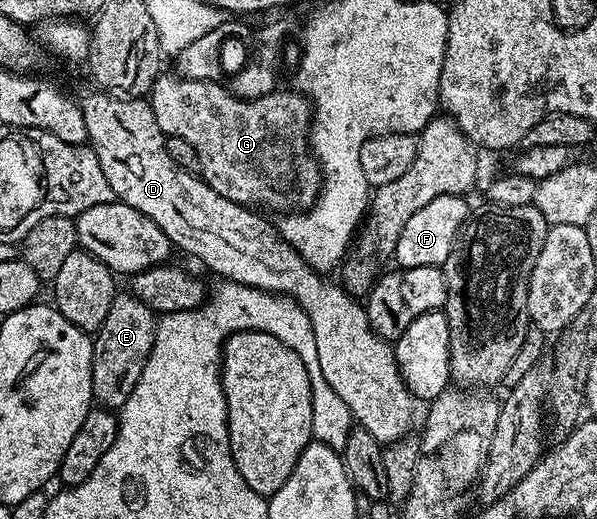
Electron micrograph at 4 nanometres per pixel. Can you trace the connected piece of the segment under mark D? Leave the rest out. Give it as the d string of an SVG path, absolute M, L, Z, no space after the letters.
M114 92L97 93L81 99L80 105L88 145L96 152L100 168L104 168L104 176L108 176L108 184L112 184L115 199L136 208L136 212L144 212L144 216L148 216L148 220L155 222L164 236L168 236L171 247L178 249L179 246L184 253L199 258L212 273L219 274L219 279L265 290L267 294L285 294L298 302L310 318L324 377L328 379L328 384L332 384L332 392L336 392L336 396L348 404L355 423L372 432L372 436L376 436L376 440L383 444L407 437L411 433L410 425L414 422L416 399L400 376L393 345L374 331L366 315L365 305L355 295L349 294L345 286L337 281L329 282L326 279L329 277L313 270L298 255L296 248L282 239L277 225L261 218L266 216L257 209L241 206L239 202L220 196L220 192L212 189L201 176L195 176L189 170L181 170L176 160L168 156L167 137L160 132L160 124L156 124L156 116L152 116L149 101L138 96L119 96Z

